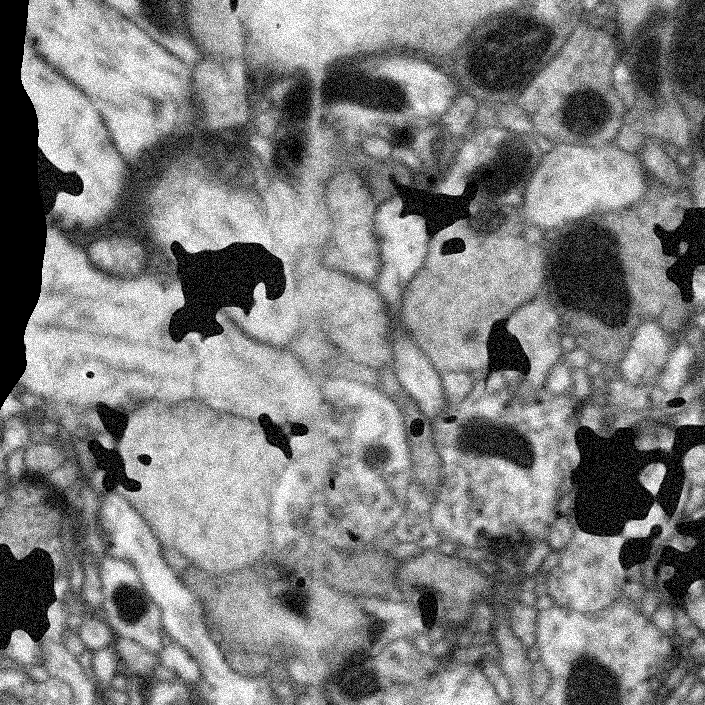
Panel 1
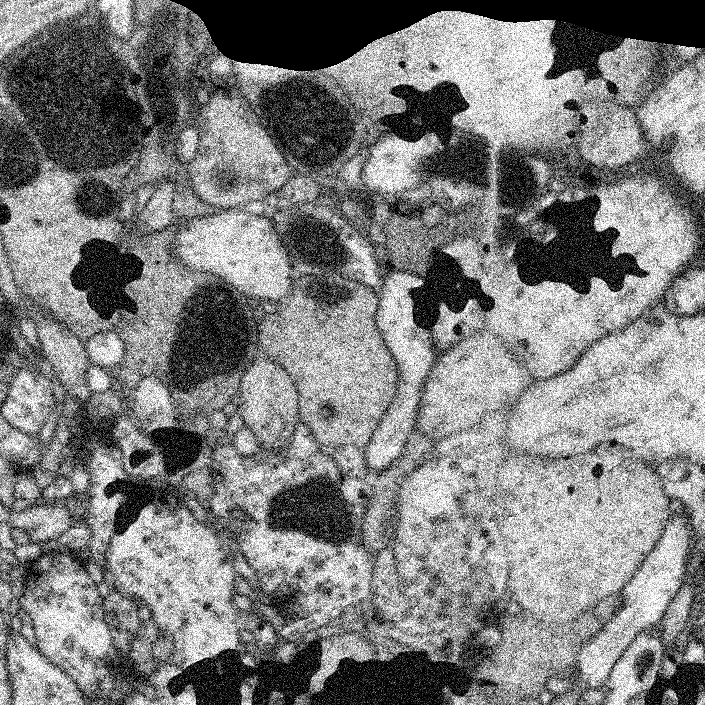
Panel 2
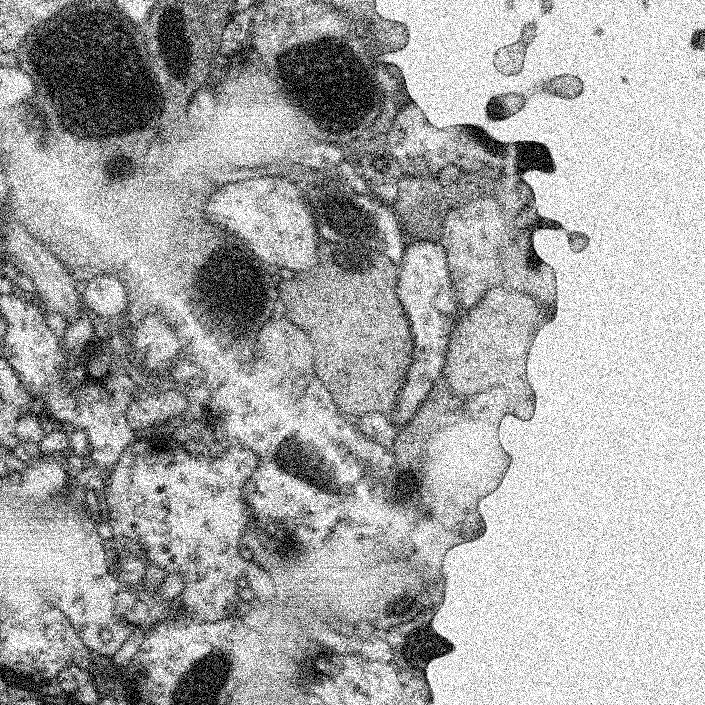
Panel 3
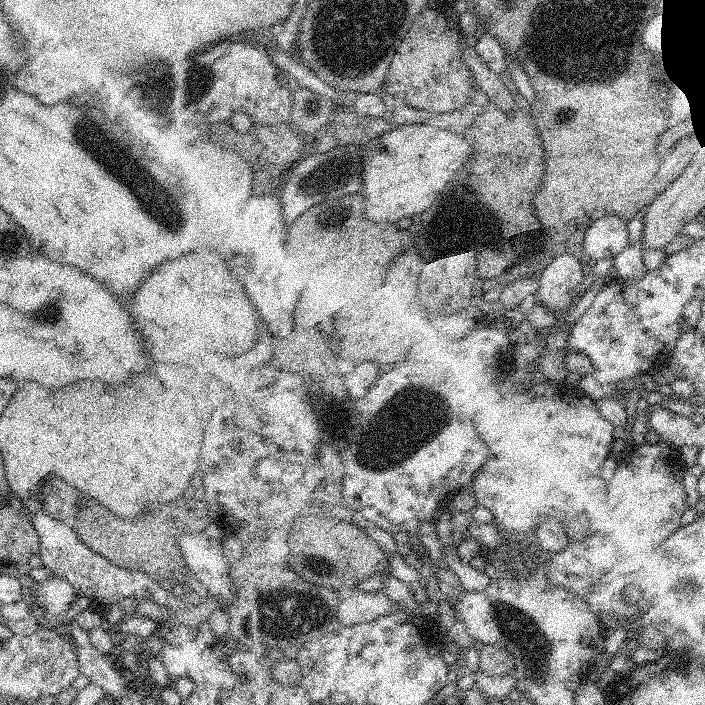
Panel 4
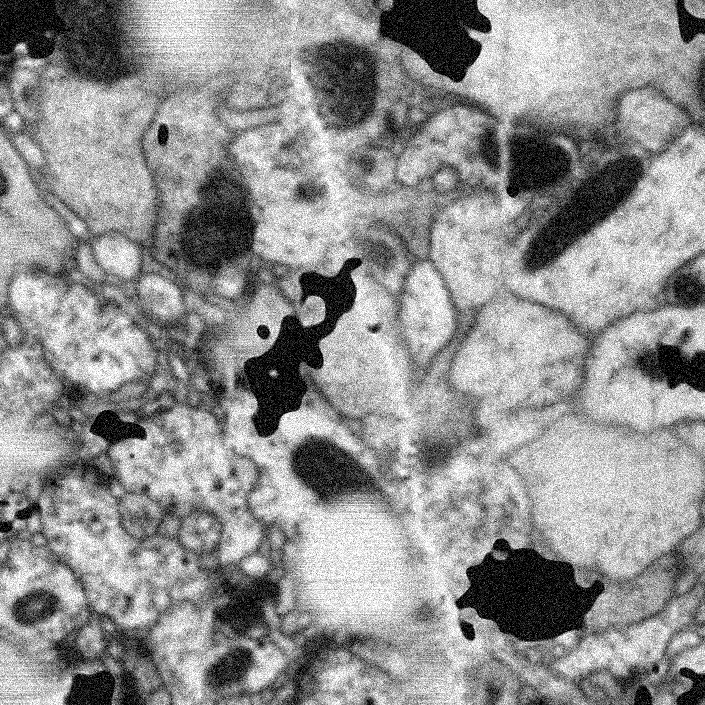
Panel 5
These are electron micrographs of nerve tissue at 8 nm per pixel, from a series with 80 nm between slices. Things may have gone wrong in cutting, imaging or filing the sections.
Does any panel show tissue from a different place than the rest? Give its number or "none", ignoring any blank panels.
none

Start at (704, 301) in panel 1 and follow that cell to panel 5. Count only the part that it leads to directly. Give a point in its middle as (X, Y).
(113, 254)

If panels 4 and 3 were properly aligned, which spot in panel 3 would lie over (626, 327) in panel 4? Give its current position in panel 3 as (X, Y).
(88, 384)

